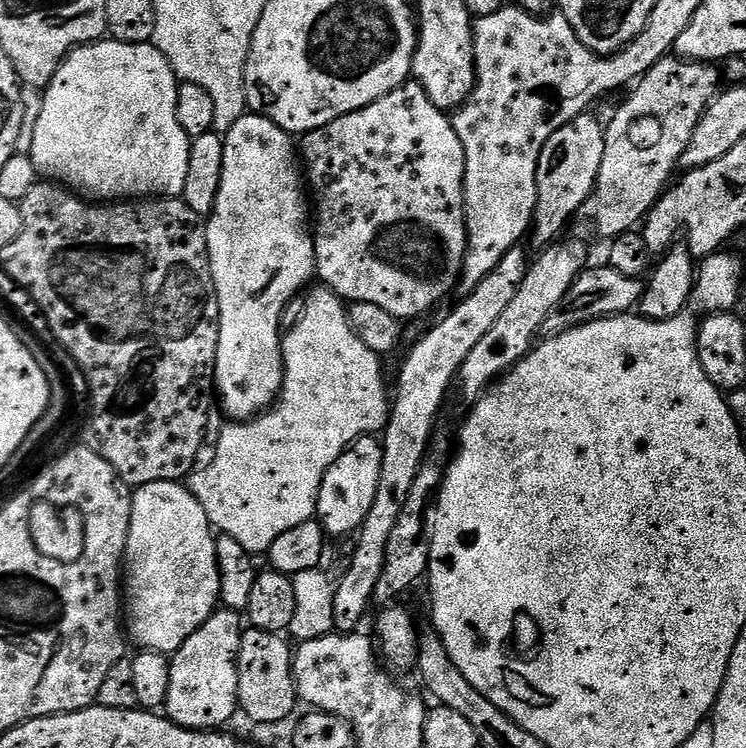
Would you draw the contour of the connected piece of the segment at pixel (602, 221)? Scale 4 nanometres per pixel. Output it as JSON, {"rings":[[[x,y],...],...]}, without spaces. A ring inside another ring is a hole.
{"rings":[[[679,58],[660,60],[641,80],[636,81],[631,91],[627,93],[629,96],[625,98],[624,105],[613,114],[612,121],[607,121],[604,130],[602,166],[598,166],[596,188],[579,211],[579,215],[584,216],[585,222],[598,235],[615,238],[624,232],[633,231],[647,216],[656,201],[664,195],[673,179],[672,171],[677,171],[682,154],[686,146],[690,146],[690,138],[702,114],[718,95],[722,72],[716,68],[719,67],[708,62],[693,62]]]}

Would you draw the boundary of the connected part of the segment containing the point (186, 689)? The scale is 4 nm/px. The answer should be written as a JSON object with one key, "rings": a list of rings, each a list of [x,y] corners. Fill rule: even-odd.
{"rings":[[[217,610],[177,652],[171,653],[170,659],[170,691],[166,693],[166,702],[162,709],[163,715],[177,724],[180,728],[189,728],[195,732],[211,732],[223,729],[224,724],[232,720],[232,715],[237,715],[240,699],[238,698],[238,646],[242,631],[242,616],[239,612],[231,610]]]}

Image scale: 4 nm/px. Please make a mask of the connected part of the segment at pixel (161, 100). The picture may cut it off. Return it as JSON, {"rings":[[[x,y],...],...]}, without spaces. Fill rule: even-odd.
{"rings":[[[105,38],[96,41],[94,44],[83,44],[81,48],[73,48],[67,56],[60,62],[59,68],[56,69],[54,78],[48,84],[47,88],[43,89],[42,96],[44,101],[40,104],[40,113],[36,116],[36,125],[33,126],[32,132],[30,128],[30,155],[37,173],[45,181],[55,182],[77,194],[81,197],[87,198],[92,202],[128,202],[133,198],[180,198],[184,195],[184,187],[186,186],[186,169],[190,166],[190,146],[192,145],[190,137],[186,134],[186,130],[182,130],[182,126],[178,126],[178,118],[176,111],[178,110],[178,90],[180,84],[176,79],[176,72],[170,66],[170,62],[166,62],[166,58],[157,50],[155,43],[149,42],[147,44],[123,44],[111,38]]]}

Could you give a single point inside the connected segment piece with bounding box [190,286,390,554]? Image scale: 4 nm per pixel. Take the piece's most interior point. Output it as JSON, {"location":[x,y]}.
{"location":[266,474]}

